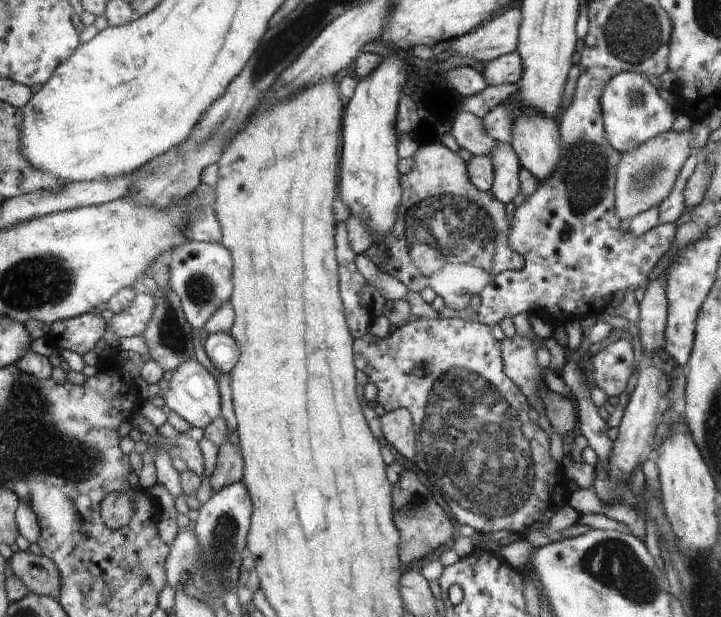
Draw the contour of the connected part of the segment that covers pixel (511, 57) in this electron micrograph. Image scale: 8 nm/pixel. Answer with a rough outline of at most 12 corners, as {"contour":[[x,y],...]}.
{"contour":[[516,50],[486,63],[488,86],[516,84],[524,64]]}

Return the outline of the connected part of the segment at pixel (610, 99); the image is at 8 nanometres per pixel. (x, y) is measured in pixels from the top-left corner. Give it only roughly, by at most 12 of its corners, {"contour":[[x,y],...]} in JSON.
{"contour":[[645,74],[606,81],[600,96],[619,152],[669,131],[674,110]]}

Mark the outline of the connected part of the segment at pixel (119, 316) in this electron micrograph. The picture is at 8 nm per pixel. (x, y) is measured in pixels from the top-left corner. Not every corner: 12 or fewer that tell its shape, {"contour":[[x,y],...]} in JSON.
{"contour":[[140,292],[130,308],[114,314],[117,338],[143,336],[156,311],[157,298]]}

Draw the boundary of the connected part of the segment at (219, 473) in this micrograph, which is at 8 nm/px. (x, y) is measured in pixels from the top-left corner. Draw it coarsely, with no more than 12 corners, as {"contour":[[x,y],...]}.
{"contour":[[239,444],[218,448],[210,478],[213,492],[243,480]]}

